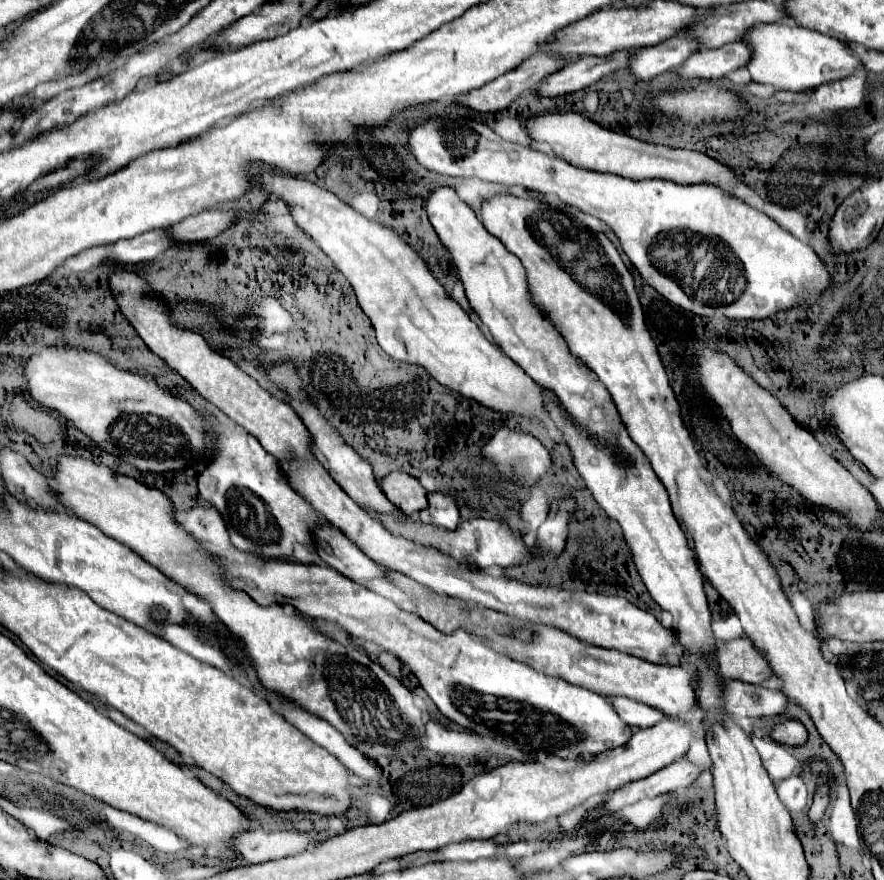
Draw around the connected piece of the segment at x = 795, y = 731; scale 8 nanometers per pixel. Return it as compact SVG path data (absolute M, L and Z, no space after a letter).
M784 719L770 727L768 737L786 747L800 747L808 741L808 731L798 719Z

